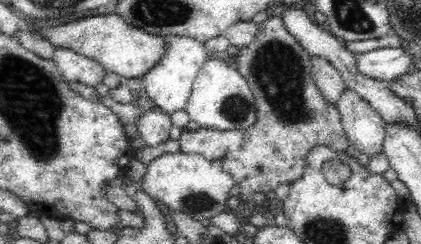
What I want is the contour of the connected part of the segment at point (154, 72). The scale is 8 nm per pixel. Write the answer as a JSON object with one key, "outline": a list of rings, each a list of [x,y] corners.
{"outline":[[[185,36],[167,37],[166,44],[161,60],[142,76],[142,83],[147,93],[147,100],[161,107],[163,113],[170,115],[178,111],[186,111],[187,102],[192,94],[192,85],[207,60],[208,50],[205,44]]]}

